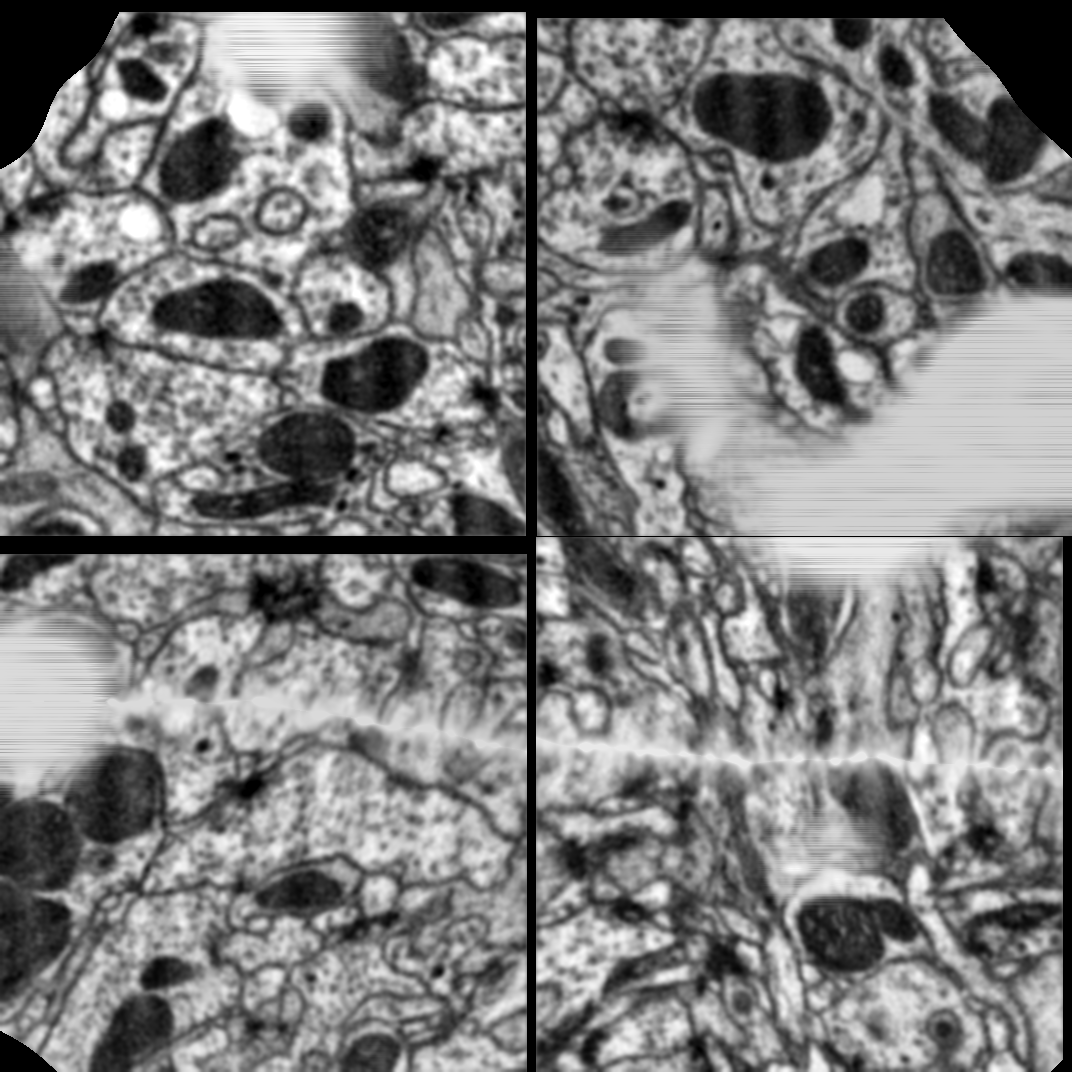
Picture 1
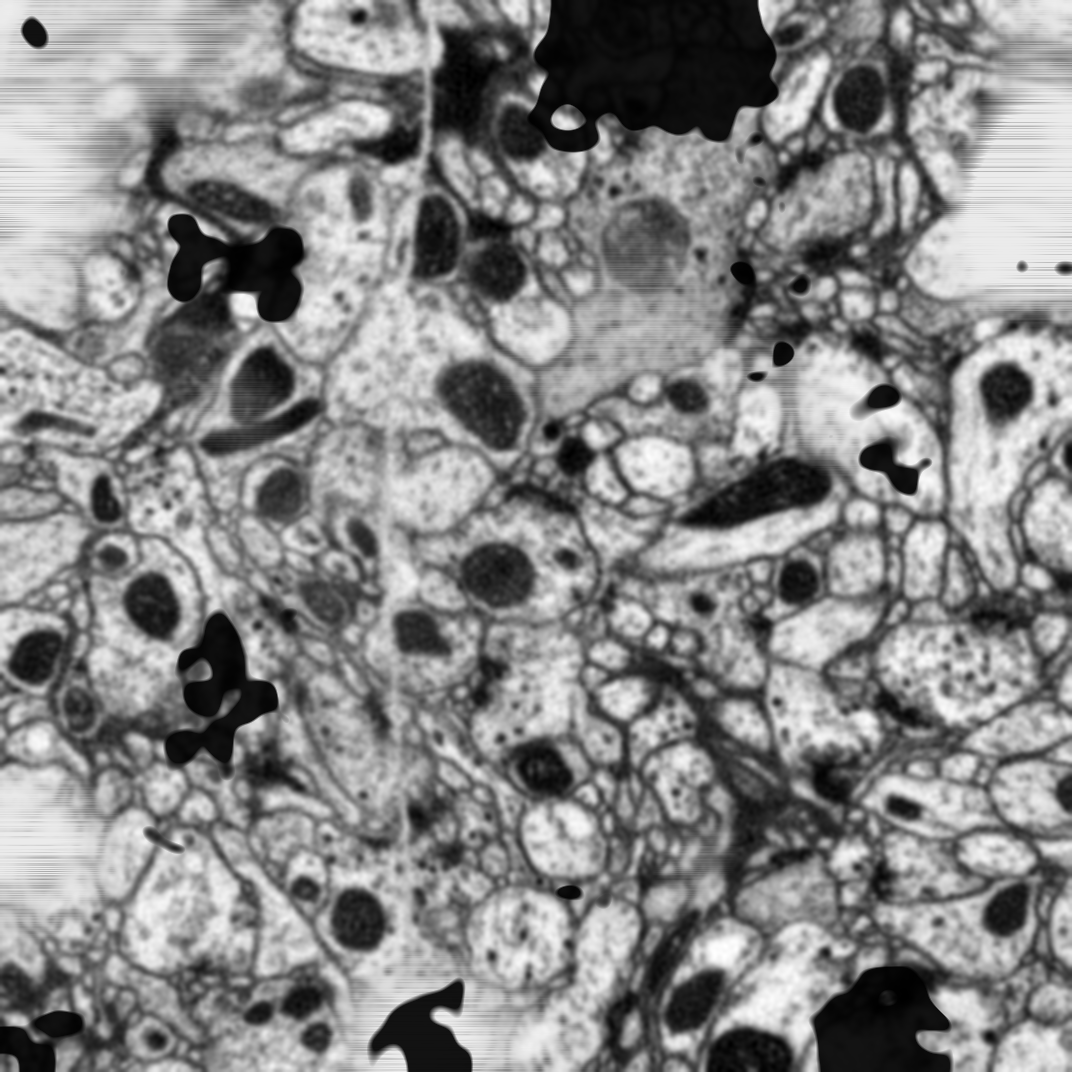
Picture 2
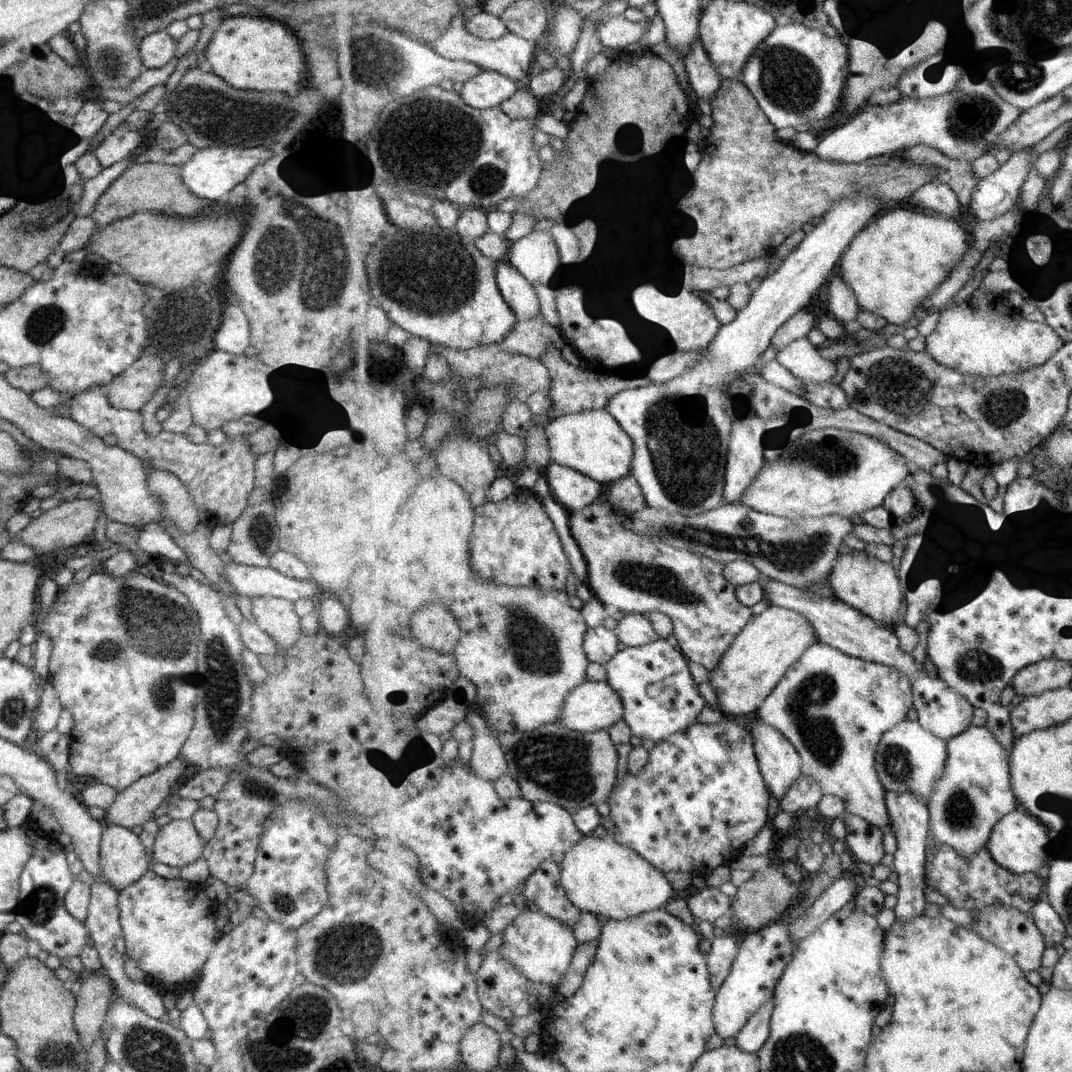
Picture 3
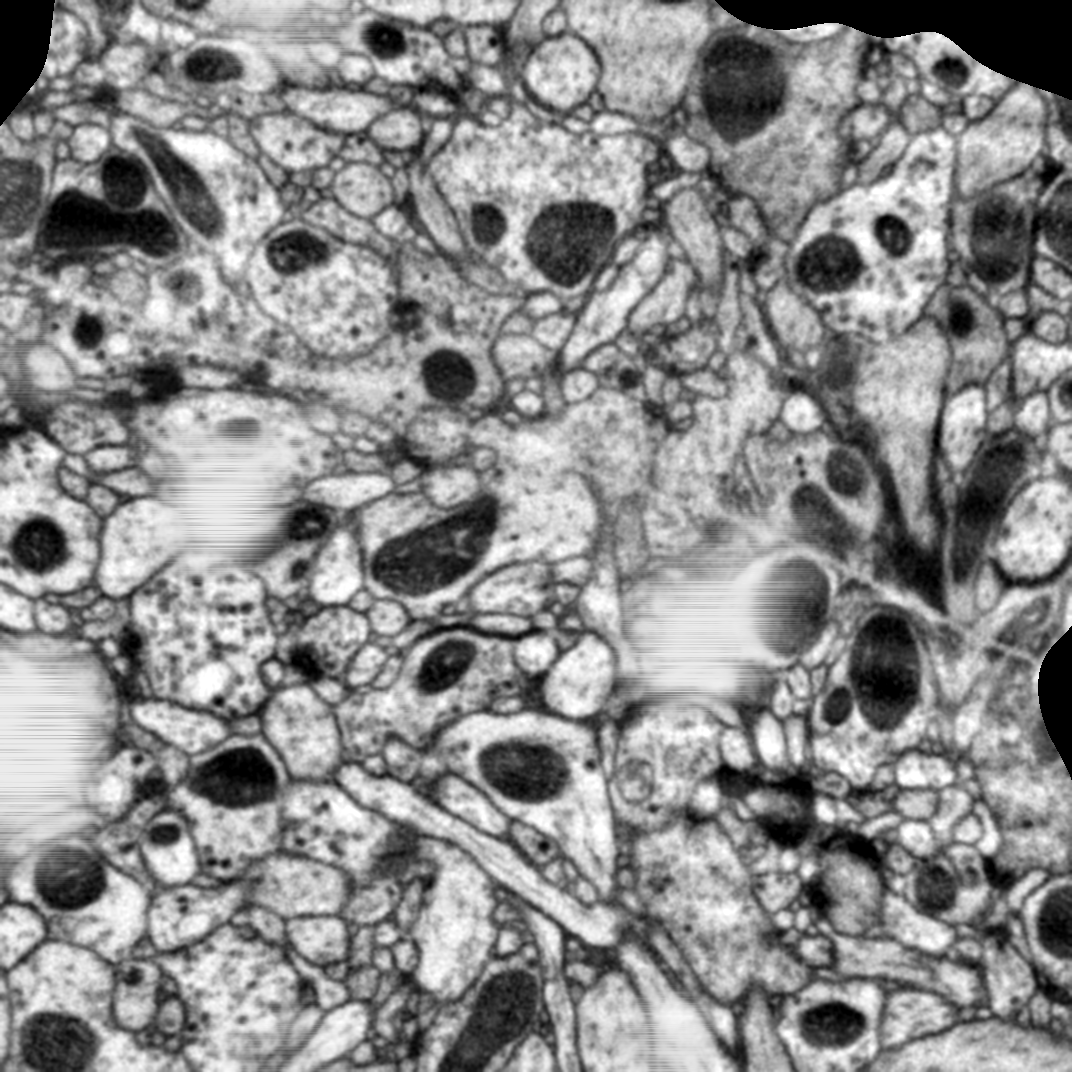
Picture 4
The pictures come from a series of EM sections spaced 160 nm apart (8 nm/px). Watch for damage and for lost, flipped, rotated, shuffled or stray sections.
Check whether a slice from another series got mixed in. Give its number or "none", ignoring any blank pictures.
1

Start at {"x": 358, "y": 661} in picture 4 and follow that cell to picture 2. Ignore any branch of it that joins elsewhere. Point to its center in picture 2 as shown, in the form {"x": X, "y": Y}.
{"x": 626, "y": 616}

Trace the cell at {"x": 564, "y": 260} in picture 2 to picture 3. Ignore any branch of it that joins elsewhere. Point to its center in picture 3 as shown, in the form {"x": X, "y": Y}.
{"x": 520, "y": 294}

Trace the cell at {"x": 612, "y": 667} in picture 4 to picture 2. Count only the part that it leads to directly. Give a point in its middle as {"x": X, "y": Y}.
{"x": 658, "y": 468}

